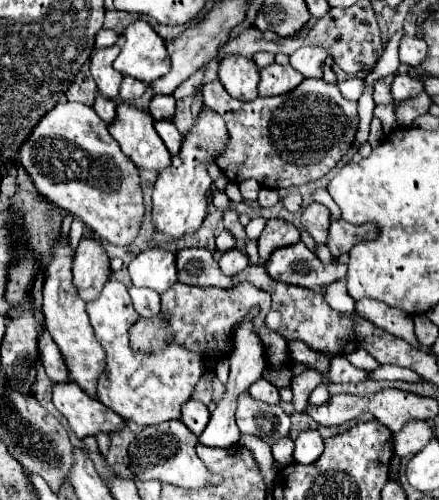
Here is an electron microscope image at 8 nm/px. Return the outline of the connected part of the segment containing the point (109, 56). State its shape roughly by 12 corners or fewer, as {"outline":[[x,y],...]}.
{"outline":[[119,45],[91,53],[91,75],[107,99],[123,75],[113,69]]}

